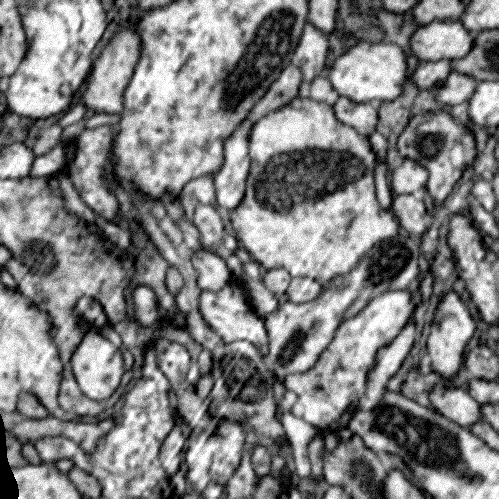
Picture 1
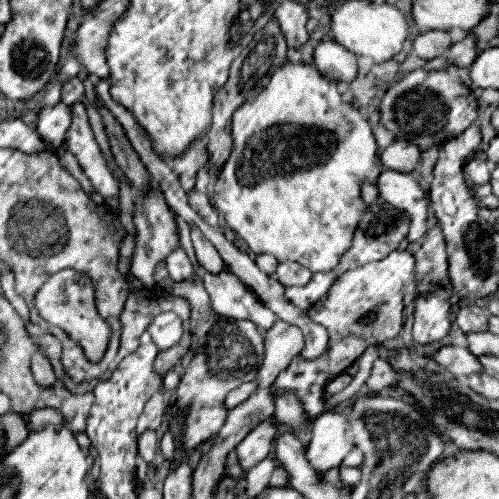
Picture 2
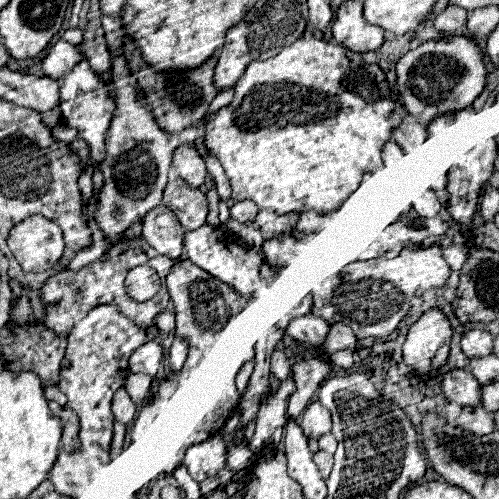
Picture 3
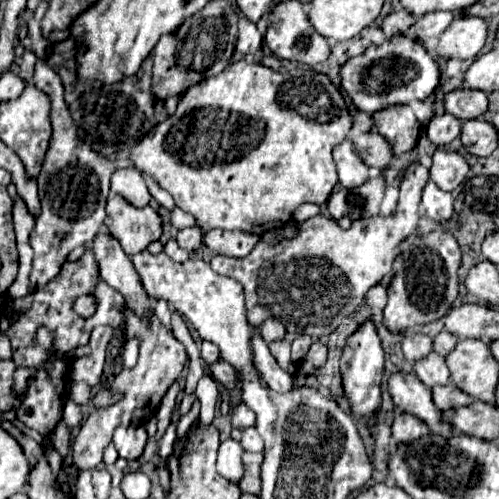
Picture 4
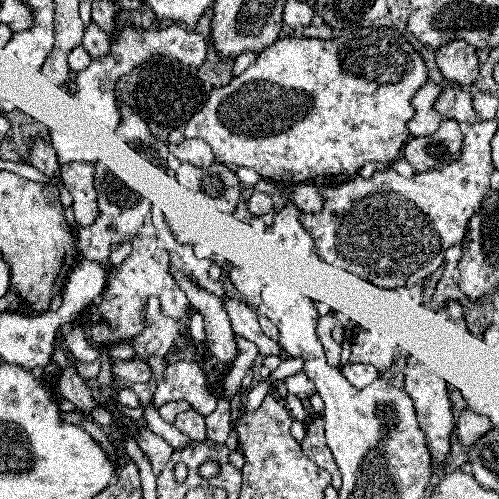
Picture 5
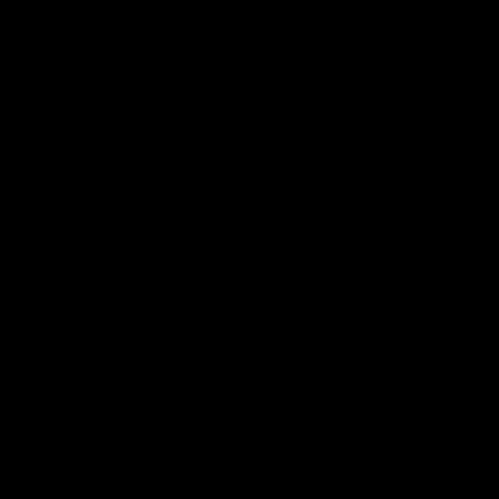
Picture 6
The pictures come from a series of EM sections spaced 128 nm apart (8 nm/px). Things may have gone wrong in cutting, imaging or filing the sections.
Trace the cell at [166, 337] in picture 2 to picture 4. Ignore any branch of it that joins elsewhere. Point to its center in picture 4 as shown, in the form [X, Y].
[85, 306]

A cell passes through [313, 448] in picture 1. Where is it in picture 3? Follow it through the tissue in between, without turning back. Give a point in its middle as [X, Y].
[280, 365]

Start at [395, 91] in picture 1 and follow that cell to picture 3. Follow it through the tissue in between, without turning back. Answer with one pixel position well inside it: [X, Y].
[398, 6]

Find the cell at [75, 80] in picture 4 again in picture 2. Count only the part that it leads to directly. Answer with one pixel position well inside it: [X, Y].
[197, 154]

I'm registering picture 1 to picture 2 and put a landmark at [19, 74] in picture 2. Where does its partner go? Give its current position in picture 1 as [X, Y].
[37, 108]

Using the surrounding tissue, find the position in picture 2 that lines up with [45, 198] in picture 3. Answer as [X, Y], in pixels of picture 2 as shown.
[65, 251]

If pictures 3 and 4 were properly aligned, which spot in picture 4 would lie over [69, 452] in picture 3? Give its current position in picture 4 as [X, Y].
[22, 470]

